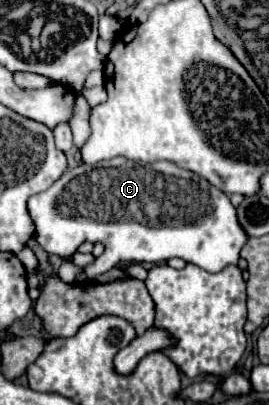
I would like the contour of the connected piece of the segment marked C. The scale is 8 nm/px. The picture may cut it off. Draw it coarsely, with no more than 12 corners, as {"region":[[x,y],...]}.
{"region":[[170,161],[68,169],[30,197],[62,259],[180,257],[210,273],[248,241],[226,193]]}

